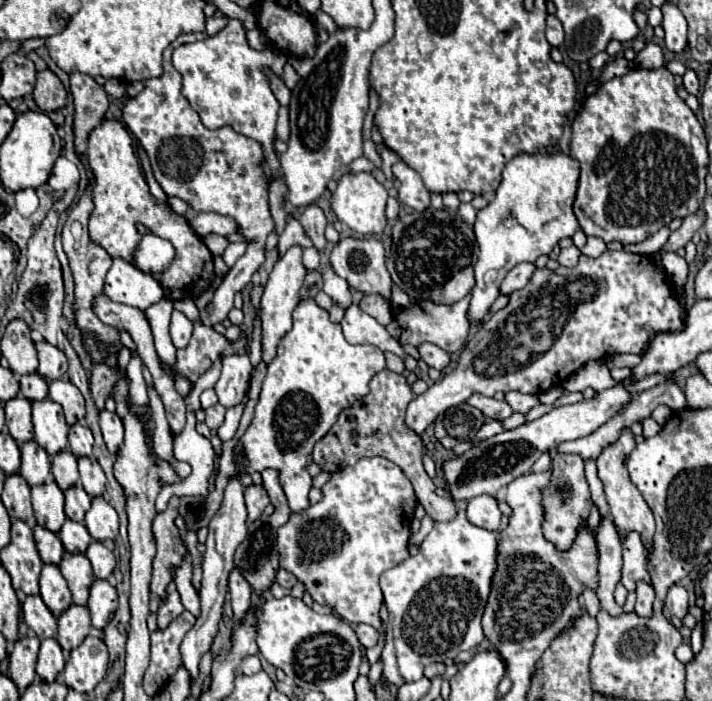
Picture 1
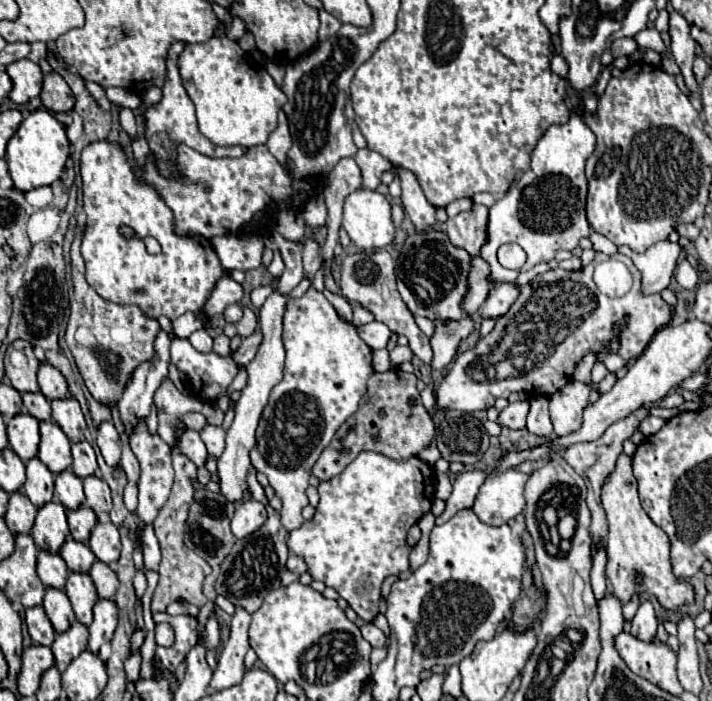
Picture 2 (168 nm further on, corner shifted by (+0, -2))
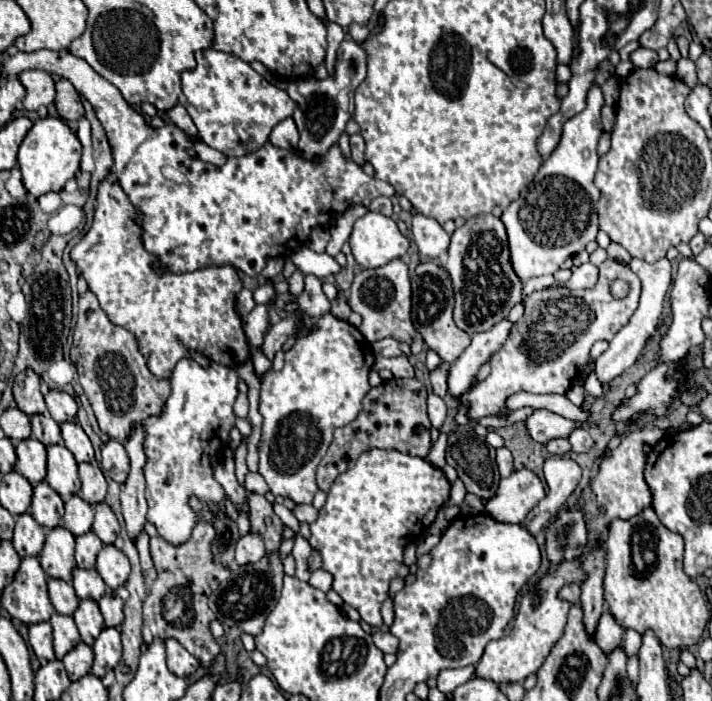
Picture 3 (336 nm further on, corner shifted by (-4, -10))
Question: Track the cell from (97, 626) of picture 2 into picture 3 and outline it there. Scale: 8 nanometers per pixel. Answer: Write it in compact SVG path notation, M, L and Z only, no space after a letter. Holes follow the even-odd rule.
M104 628L100 636L96 638L94 646L94 666L92 674L102 678L110 668L114 668L122 656L122 644L120 644L120 632L118 628Z

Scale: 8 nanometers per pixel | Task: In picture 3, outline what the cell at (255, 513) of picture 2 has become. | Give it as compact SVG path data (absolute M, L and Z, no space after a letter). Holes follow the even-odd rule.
M248 530L244 536L240 536L240 540L236 544L236 562L238 564L258 562L258 558L262 558L262 554L266 554L266 548L264 548L264 538L260 532Z

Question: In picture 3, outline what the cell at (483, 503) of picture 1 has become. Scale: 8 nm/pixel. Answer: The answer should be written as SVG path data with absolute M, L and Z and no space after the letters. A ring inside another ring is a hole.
M522 468L500 480L494 496L486 500L486 514L498 522L520 524L544 496L546 492L540 478Z

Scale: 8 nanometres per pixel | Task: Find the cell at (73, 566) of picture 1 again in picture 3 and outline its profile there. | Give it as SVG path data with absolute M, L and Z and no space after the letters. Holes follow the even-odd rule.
M86 598L86 600L80 600L76 612L72 614L74 620L76 620L76 626L80 630L80 636L82 636L82 642L86 644L94 644L94 640L98 638L98 634L102 632L104 628L104 618L100 614L100 608L98 608L98 602L92 600L92 598Z

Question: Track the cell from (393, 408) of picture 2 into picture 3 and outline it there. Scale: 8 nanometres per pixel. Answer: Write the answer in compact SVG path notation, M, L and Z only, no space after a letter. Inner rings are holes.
M416 378L412 380L388 380L376 388L372 388L366 398L364 398L364 410L362 414L350 422L350 426L342 426L334 432L334 442L330 444L328 454L322 458L318 472L316 472L316 482L318 488L328 492L332 482L350 470L358 456L366 450L372 448L392 448L410 456L426 458L432 440L430 440L430 418L426 414L426 388L422 382Z

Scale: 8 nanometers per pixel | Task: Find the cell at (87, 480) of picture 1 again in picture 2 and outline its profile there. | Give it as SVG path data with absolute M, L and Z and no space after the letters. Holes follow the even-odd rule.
M96 476L84 478L84 494L86 494L84 504L90 510L94 510L96 514L108 514L110 512L112 498L110 498L110 488L106 486L104 480L100 480Z

